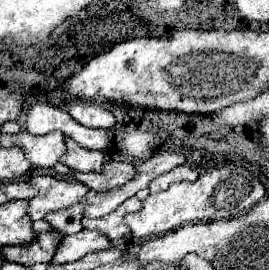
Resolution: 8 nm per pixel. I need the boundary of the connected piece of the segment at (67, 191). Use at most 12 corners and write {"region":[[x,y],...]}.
{"region":[[49,174],[29,176],[31,220],[83,202],[89,188]]}

